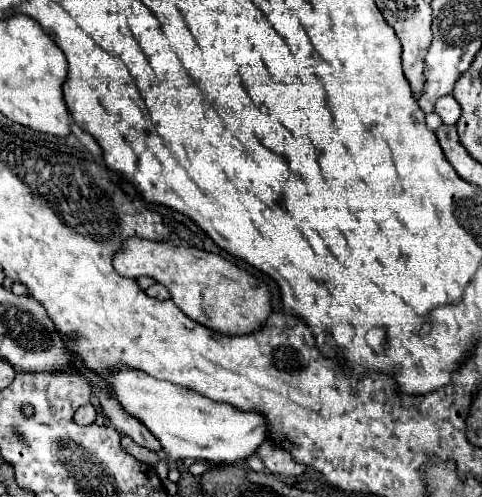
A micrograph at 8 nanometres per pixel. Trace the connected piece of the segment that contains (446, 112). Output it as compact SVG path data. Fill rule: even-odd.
M445 95L445 97L437 99L435 113L441 117L441 121L445 125L457 125L457 121L461 119L461 107L453 95Z

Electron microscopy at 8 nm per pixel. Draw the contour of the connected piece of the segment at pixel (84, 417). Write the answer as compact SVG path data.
M87 403L87 405L83 405L77 413L75 413L75 423L79 423L79 425L89 425L89 423L95 423L95 417L97 417L97 409L91 405L91 403Z

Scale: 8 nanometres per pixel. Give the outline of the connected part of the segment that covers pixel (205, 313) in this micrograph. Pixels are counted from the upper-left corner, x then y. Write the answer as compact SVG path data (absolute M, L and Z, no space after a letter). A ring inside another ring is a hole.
M129 239L113 259L117 273L125 277L149 275L171 291L171 299L193 321L225 335L253 333L265 325L271 315L269 285L259 281L229 259L195 247L177 247L169 243L155 243L147 239Z

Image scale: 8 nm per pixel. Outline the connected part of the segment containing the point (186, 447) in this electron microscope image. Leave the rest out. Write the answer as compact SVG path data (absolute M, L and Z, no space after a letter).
M125 367L105 381L125 411L135 415L159 439L169 459L191 457L215 465L241 463L253 457L265 439L269 439L261 413L245 413L235 405L209 401L209 397L173 385L171 381L159 381L137 369Z

